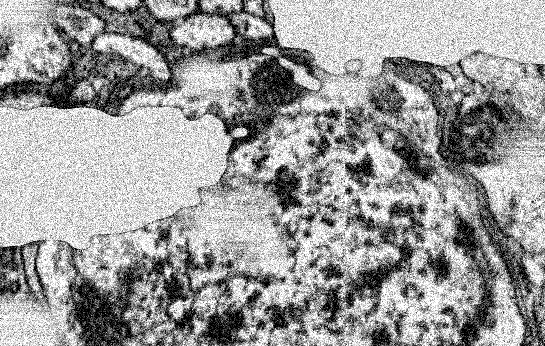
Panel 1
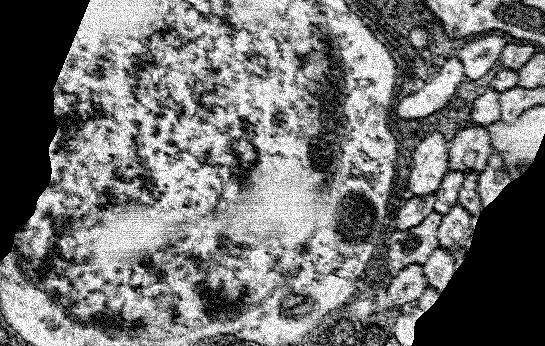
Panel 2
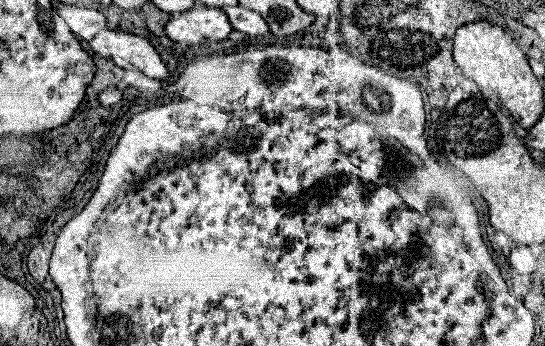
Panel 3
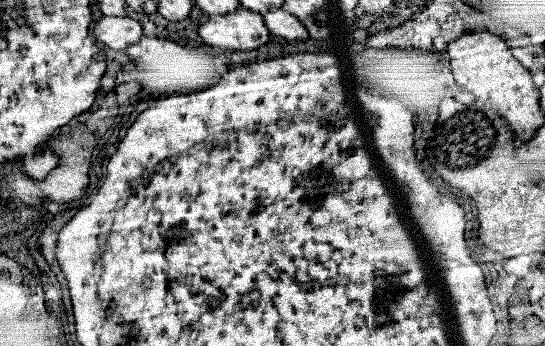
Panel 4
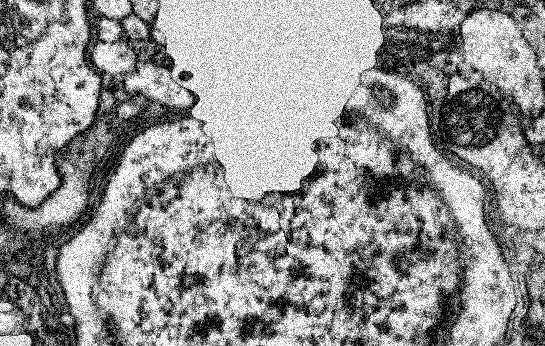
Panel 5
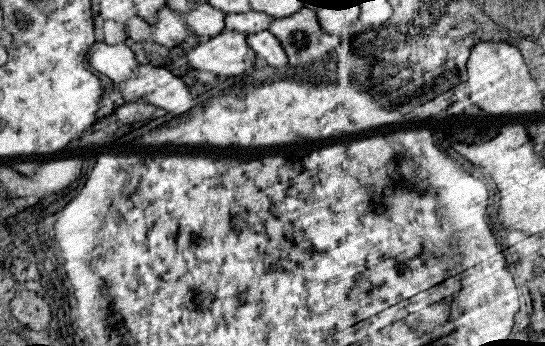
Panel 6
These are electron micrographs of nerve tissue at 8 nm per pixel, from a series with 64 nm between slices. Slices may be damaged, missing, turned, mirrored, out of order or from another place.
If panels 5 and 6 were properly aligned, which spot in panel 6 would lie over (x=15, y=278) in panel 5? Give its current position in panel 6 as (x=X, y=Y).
(x=9, y=245)

